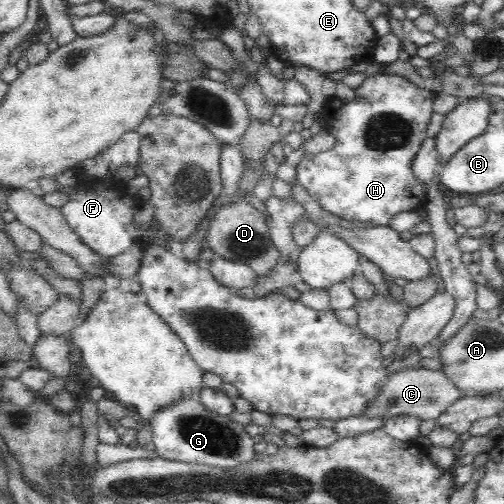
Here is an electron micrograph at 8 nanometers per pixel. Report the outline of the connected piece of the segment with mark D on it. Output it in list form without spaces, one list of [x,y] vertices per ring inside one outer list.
[[[246,199],[230,202],[221,207],[214,216],[207,233],[207,241],[218,257],[237,262],[256,271],[260,277],[271,275],[280,260],[280,251],[271,239],[265,217]]]

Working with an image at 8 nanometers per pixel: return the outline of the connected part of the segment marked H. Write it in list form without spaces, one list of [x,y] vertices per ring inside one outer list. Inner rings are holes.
[[[378,73],[373,77],[364,79],[355,91],[357,92],[357,96],[359,96],[357,101],[343,103],[344,106],[342,106],[342,108],[334,110],[334,116],[328,116],[325,118],[327,126],[326,132],[336,137],[336,144],[334,145],[334,148],[315,155],[304,153],[301,161],[296,167],[297,184],[300,184],[300,186],[308,192],[308,196],[312,196],[314,200],[318,200],[318,204],[321,204],[324,210],[328,210],[328,212],[332,212],[332,214],[336,214],[336,216],[341,216],[342,218],[353,222],[373,222],[378,226],[388,226],[392,218],[394,218],[394,216],[396,216],[399,212],[412,211],[414,208],[421,206],[425,202],[427,193],[426,187],[424,187],[424,185],[420,185],[420,183],[416,181],[416,177],[414,177],[412,169],[410,169],[410,164],[412,164],[412,159],[414,158],[418,148],[420,148],[422,140],[424,140],[424,137],[426,136],[426,128],[435,112],[435,92],[418,88],[418,86],[414,85],[414,83],[410,83],[410,81],[400,76]]]

